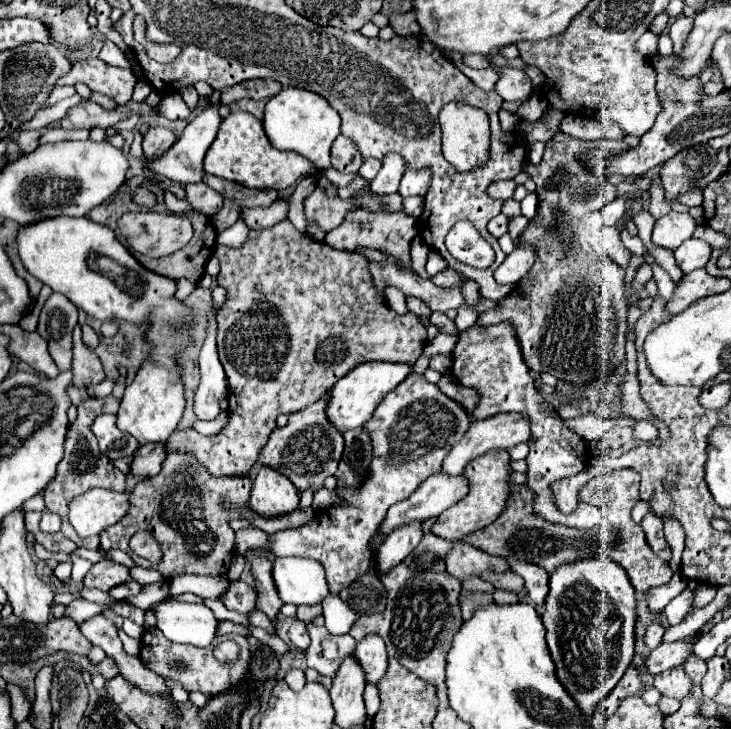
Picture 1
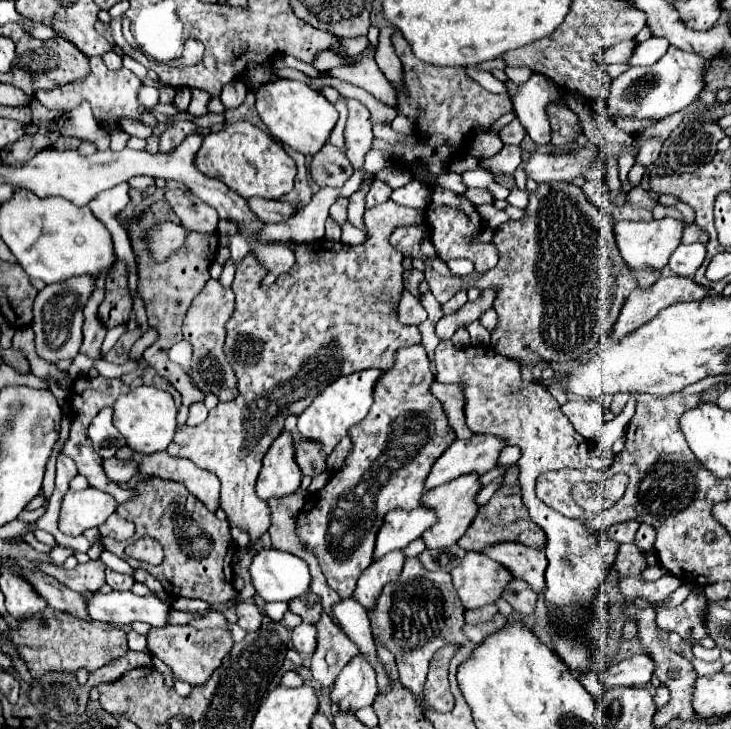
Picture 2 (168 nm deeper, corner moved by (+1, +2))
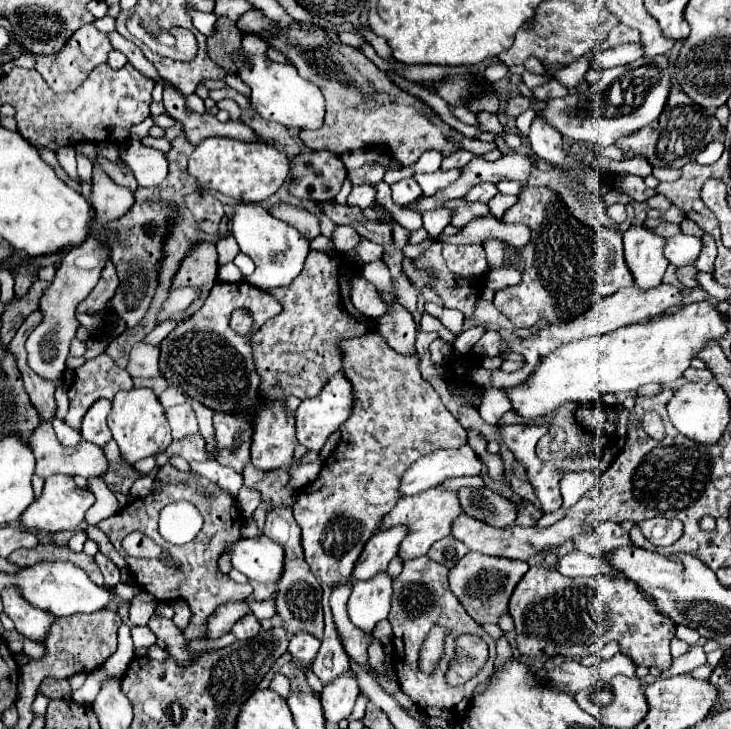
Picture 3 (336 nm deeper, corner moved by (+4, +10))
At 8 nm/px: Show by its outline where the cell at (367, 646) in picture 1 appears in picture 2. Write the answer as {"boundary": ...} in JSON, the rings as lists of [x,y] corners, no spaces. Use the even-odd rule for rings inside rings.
{"boundary":[[[355,656],[347,668],[343,668],[341,676],[335,680],[331,690],[331,700],[339,702],[339,708],[359,710],[363,706],[371,706],[377,696],[377,672],[373,664],[363,656]]]}

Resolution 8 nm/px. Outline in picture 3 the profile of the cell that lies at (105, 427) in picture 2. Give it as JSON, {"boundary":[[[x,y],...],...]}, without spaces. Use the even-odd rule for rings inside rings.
{"boundary":[[[98,400],[96,404],[92,404],[92,408],[88,410],[88,414],[82,420],[82,438],[86,442],[92,442],[96,446],[104,446],[106,442],[112,440],[110,428],[106,424],[108,412],[112,410],[112,402],[110,400]]]}

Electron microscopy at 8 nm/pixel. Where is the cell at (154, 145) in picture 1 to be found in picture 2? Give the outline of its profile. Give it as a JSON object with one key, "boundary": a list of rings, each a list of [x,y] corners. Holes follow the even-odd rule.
{"boundary":[[[175,120],[169,128],[165,128],[165,132],[159,136],[159,150],[161,152],[169,152],[173,150],[189,132],[193,132],[197,126],[193,122],[187,120]]]}

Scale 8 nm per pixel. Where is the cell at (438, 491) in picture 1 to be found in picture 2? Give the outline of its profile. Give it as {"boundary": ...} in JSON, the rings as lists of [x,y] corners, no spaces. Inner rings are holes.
{"boundary":[[[395,508],[391,512],[387,512],[387,516],[383,518],[383,528],[379,530],[377,536],[377,546],[375,546],[375,558],[397,550],[397,548],[405,548],[409,542],[413,542],[415,538],[419,538],[427,528],[431,528],[431,524],[435,524],[437,516],[435,512],[431,512],[429,508],[415,508],[411,512]]]}

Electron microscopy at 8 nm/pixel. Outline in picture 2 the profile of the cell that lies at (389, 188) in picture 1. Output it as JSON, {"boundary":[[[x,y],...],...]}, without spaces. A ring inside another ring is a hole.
{"boundary":[[[375,178],[375,182],[371,184],[371,190],[369,190],[367,198],[365,198],[365,200],[367,200],[367,208],[387,202],[387,200],[391,198],[391,192],[393,192],[393,188],[391,188],[387,182]]]}

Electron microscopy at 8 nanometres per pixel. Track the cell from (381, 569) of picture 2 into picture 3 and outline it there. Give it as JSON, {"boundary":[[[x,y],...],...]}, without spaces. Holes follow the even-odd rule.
{"boundary":[[[386,572],[366,582],[352,582],[348,616],[362,632],[372,632],[376,624],[388,618],[392,602],[392,580]]]}

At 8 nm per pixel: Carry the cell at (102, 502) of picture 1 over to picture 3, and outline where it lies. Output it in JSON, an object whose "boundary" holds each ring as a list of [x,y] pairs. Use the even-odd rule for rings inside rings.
{"boundary":[[[50,476],[44,482],[44,492],[32,506],[20,516],[20,524],[28,530],[46,530],[46,532],[60,532],[60,530],[76,530],[78,524],[84,520],[86,510],[94,504],[94,494],[90,490],[76,488],[70,476]]]}

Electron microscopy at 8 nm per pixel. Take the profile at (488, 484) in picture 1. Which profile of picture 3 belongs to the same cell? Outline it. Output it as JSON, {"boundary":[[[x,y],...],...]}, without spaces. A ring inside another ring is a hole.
{"boundary":[[[436,486],[436,488],[430,488],[422,494],[418,494],[418,496],[400,498],[398,504],[388,512],[388,516],[382,518],[378,530],[388,530],[388,528],[398,526],[398,524],[408,528],[408,534],[400,542],[400,550],[398,550],[398,556],[404,562],[404,560],[414,560],[414,558],[424,556],[436,540],[448,536],[450,528],[452,528],[452,522],[460,514],[462,514],[462,508],[460,508],[460,502],[456,498],[456,492],[448,492],[440,486]]]}

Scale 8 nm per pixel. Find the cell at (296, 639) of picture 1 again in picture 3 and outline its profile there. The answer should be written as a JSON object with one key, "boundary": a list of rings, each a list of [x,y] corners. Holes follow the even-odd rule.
{"boundary":[[[300,632],[300,634],[292,636],[292,640],[288,644],[288,652],[294,658],[306,662],[306,664],[312,664],[314,662],[314,658],[318,654],[318,648],[320,648],[320,640],[316,640],[314,636],[310,636],[306,632]]]}

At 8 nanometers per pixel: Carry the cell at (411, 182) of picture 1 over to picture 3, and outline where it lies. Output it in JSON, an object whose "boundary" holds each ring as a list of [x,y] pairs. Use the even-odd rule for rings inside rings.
{"boundary":[[[404,178],[396,184],[392,184],[390,188],[392,188],[392,200],[398,206],[406,206],[422,196],[422,190],[414,178]]]}

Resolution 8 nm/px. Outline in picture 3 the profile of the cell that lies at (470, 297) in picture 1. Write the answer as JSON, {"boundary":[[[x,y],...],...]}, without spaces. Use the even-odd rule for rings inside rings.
{"boundary":[[[660,284],[652,290],[640,290],[636,286],[630,286],[630,288],[620,288],[618,292],[614,292],[612,296],[592,304],[592,308],[588,308],[588,312],[584,312],[584,316],[576,316],[572,320],[564,320],[560,324],[548,324],[544,328],[540,328],[540,332],[536,332],[534,336],[530,338],[518,338],[512,342],[504,340],[502,334],[496,330],[488,330],[476,344],[474,344],[474,352],[482,358],[486,356],[496,356],[500,352],[506,352],[506,354],[520,354],[525,361],[525,367],[515,372],[504,372],[500,369],[488,370],[479,368],[471,373],[471,381],[481,388],[507,388],[509,386],[515,386],[524,381],[533,371],[538,362],[542,358],[546,358],[554,348],[562,346],[562,344],[568,344],[572,340],[580,340],[580,338],[586,338],[586,336],[602,336],[602,334],[608,334],[608,332],[614,332],[622,326],[628,326],[628,324],[638,324],[642,320],[648,320],[648,316],[656,316],[660,312],[664,312],[668,306],[674,306],[674,304],[680,304],[682,302],[682,294],[678,288],[674,286],[668,286],[668,284]]]}

